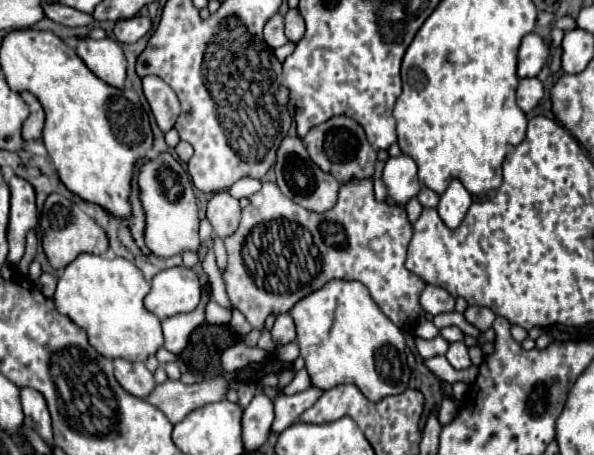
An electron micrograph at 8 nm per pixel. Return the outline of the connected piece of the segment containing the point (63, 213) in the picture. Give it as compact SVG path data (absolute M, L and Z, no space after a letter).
M51 194L45 200L41 210L41 234L43 234L43 250L55 270L69 266L79 254L105 254L109 248L109 238L101 226L97 226L75 202L67 200L61 194Z

